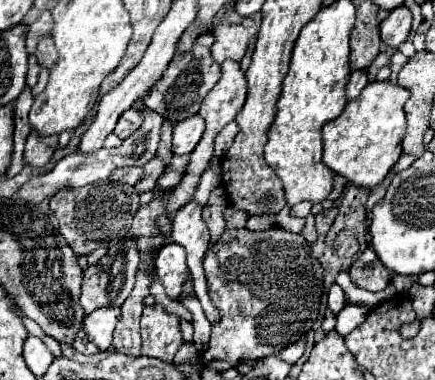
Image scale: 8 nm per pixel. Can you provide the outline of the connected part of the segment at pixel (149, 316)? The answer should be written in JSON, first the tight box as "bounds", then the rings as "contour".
{"bounds":[140,303,184,363],"contour":[[[158,303],[144,307],[140,331],[142,331],[142,353],[160,361],[172,363],[176,351],[184,343],[180,331],[180,317],[164,311]]]}

